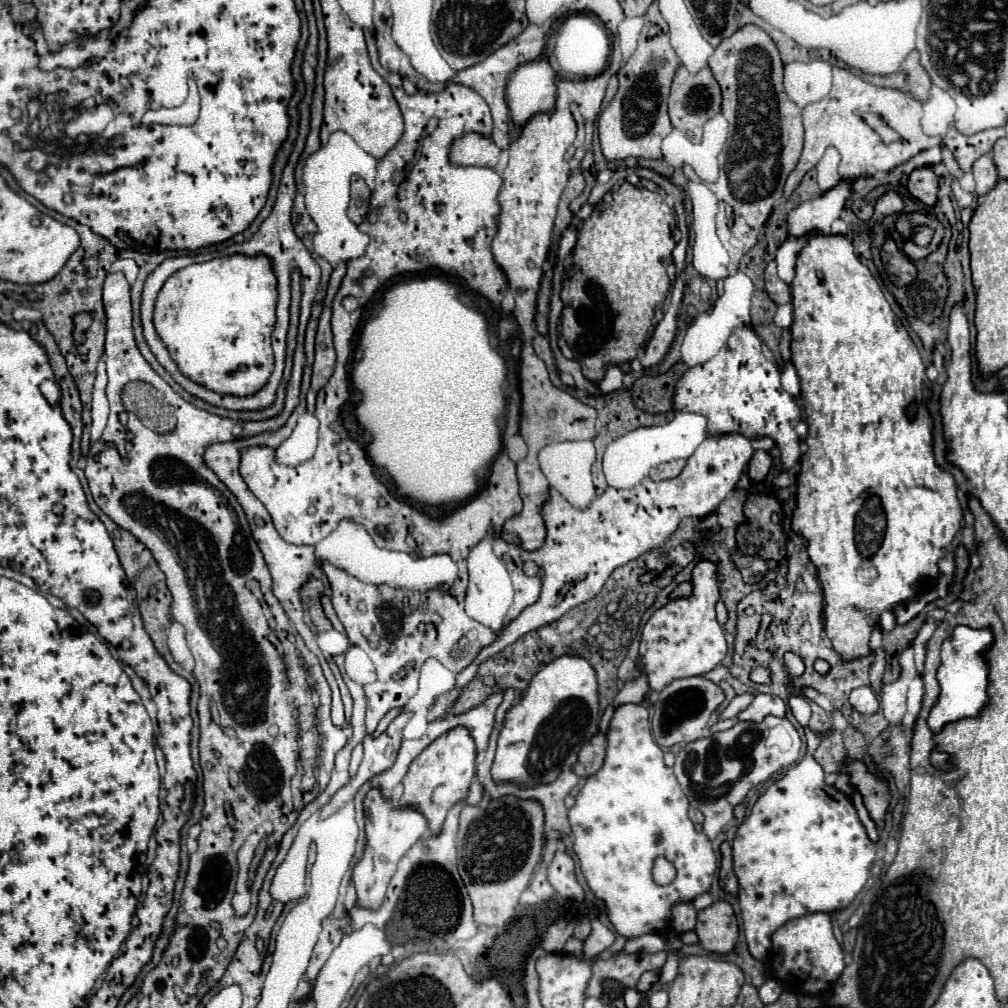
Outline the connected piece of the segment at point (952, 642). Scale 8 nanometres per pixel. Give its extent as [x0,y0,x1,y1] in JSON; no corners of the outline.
[926,625,992,733]

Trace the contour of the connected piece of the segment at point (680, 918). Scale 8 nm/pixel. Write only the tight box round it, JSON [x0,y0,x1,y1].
[672,901,698,933]

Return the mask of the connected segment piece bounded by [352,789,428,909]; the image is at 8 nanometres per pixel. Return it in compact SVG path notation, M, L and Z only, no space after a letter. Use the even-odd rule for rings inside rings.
M372 789L364 801L366 811L366 851L362 861L352 871L352 883L356 887L356 905L362 909L378 909L384 901L386 887L396 871L396 865L400 857L426 835L428 821L424 815L414 811L412 807L392 807L390 801L386 801L378 789Z

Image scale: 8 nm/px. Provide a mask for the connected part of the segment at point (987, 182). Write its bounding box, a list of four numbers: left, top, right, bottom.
[972,155,998,195]

